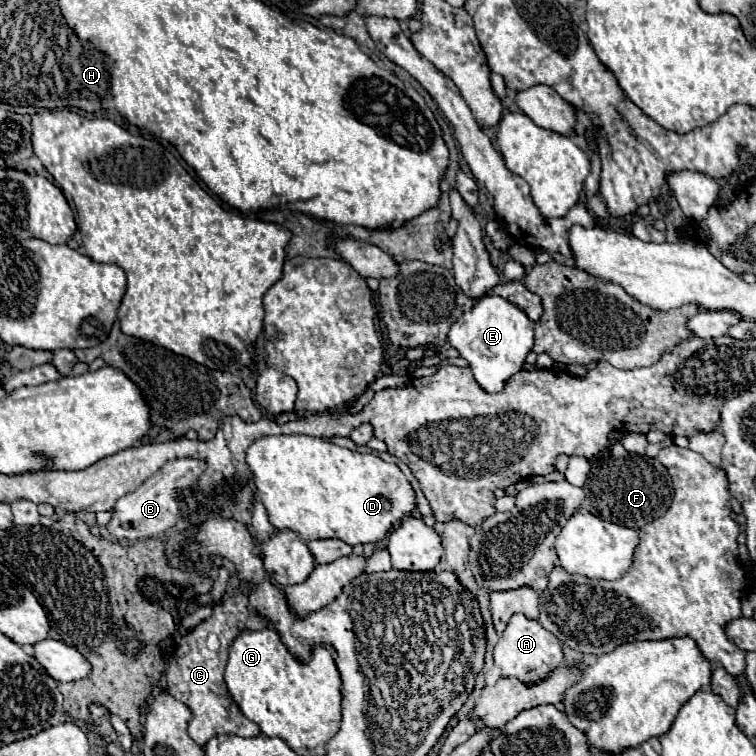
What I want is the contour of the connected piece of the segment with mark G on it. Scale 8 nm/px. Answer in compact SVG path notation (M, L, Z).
M263 628L257 632L245 630L235 638L233 646L229 648L225 684L233 700L241 708L241 712L249 720L253 720L263 734L285 740L287 746L293 750L299 750L299 748L311 750L317 746L325 746L337 734L337 728L341 722L341 676L335 666L333 652L325 644L315 646L309 662L301 662L285 648L275 628Z

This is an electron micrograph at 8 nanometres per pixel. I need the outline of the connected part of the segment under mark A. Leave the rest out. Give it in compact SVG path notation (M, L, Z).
M517 614L509 620L503 636L499 638L493 650L493 658L495 666L501 668L503 678L517 678L523 684L533 686L549 678L551 672L561 666L563 652L561 652L561 642L549 630L545 630L537 620L527 620L525 616Z

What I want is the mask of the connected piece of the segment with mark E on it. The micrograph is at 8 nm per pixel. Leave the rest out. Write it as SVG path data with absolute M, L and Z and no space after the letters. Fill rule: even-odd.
M483 296L451 326L447 340L469 362L475 382L485 392L501 392L505 382L523 370L525 358L533 348L533 322L507 300Z

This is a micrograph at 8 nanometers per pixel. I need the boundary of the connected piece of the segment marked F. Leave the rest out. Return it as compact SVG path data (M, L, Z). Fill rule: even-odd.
M627 454L621 458L605 456L591 462L591 474L583 486L585 500L581 502L581 508L593 512L601 520L609 520L613 524L637 530L649 524L649 520L655 520L657 516L663 516L669 510L673 500L671 486L673 484L667 468L655 458L637 454Z

